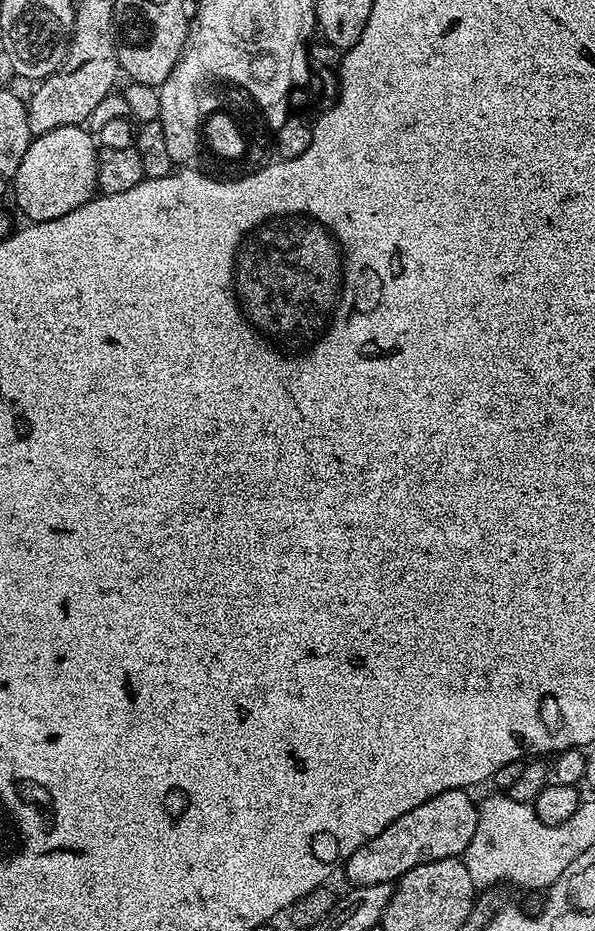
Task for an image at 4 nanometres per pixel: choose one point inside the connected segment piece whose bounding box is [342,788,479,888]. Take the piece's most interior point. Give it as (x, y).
(443, 826)

